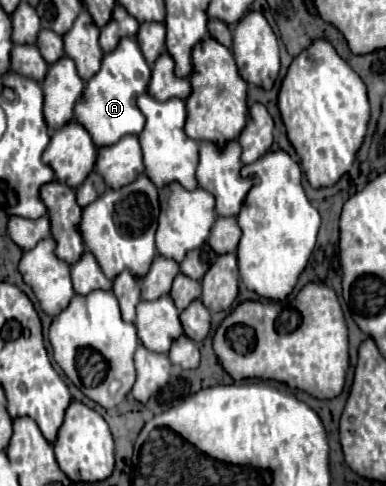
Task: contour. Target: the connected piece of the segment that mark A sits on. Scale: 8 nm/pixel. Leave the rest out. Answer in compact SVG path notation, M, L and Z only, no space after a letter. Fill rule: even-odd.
M122 38L122 42L118 42L118 46L110 54L104 54L98 74L94 74L86 82L86 94L82 94L82 102L74 106L76 120L94 138L94 144L98 148L112 146L122 136L142 132L144 114L136 106L136 96L146 92L148 82L150 82L150 66L142 58L140 46L134 38Z

